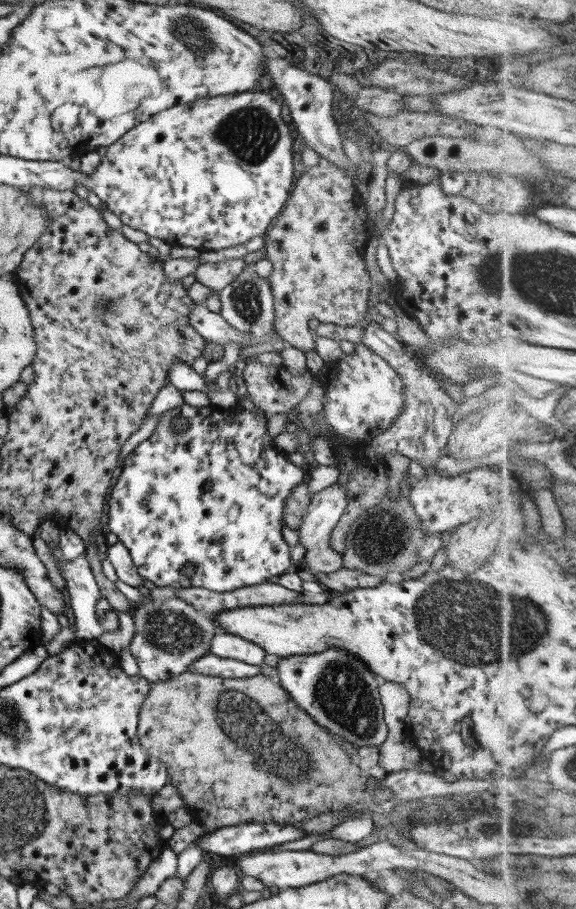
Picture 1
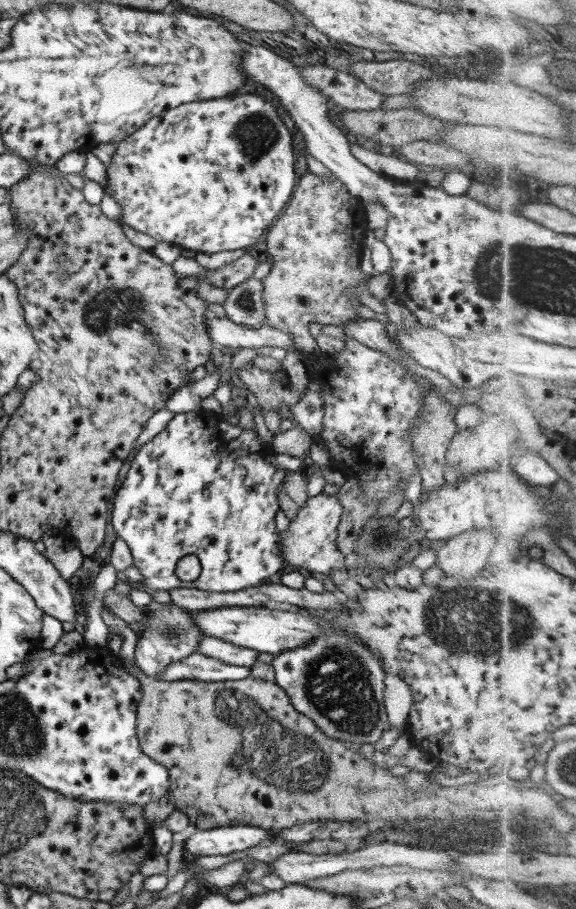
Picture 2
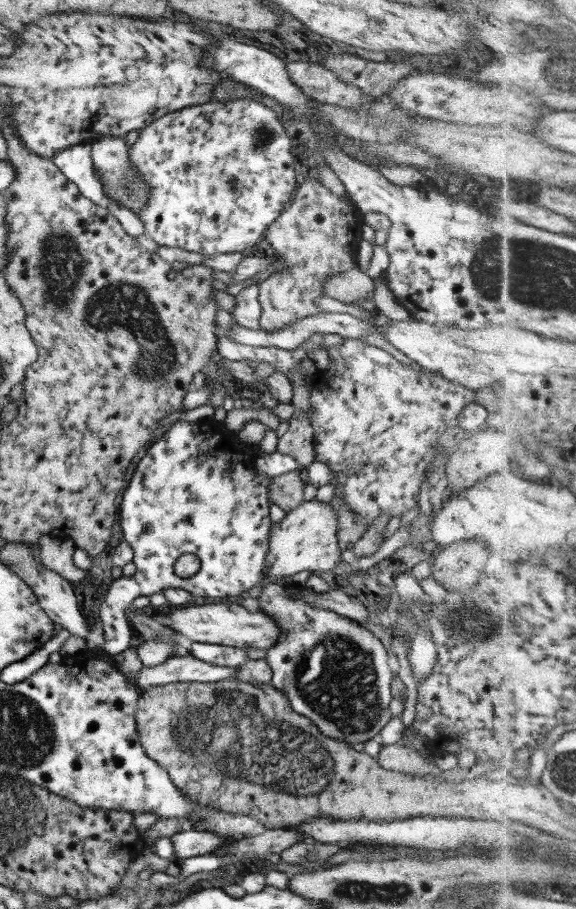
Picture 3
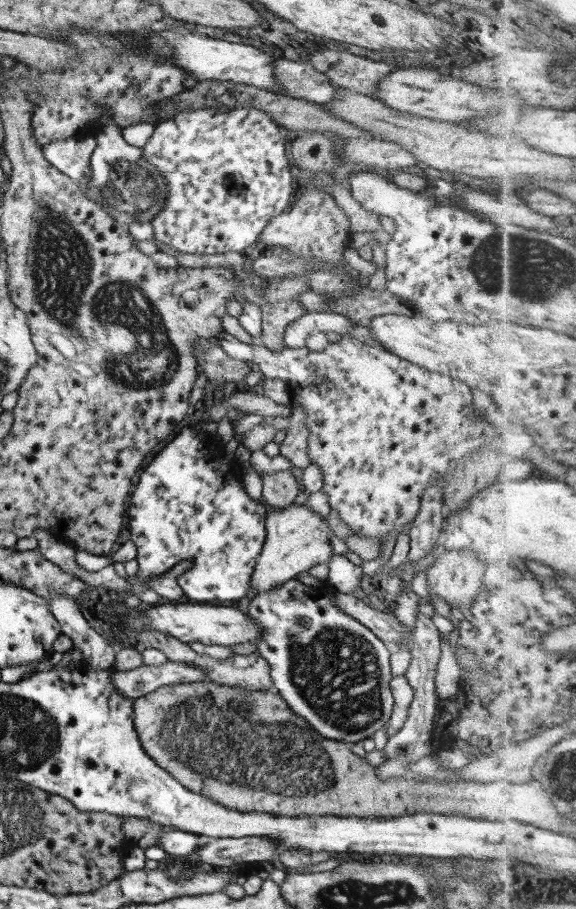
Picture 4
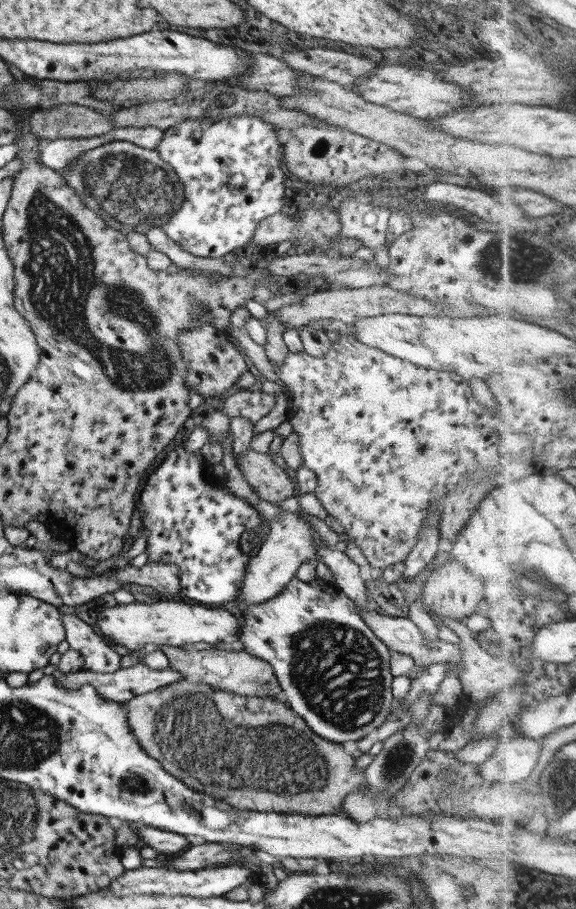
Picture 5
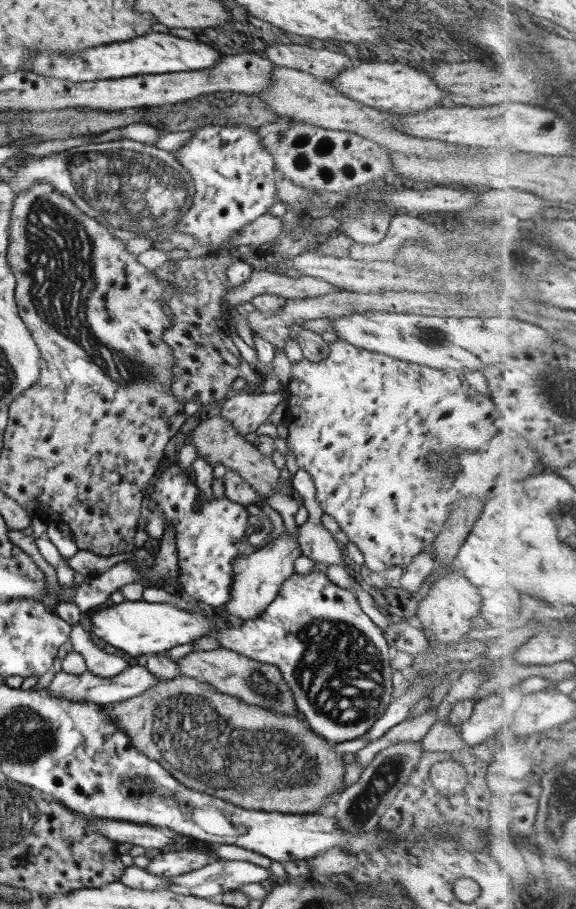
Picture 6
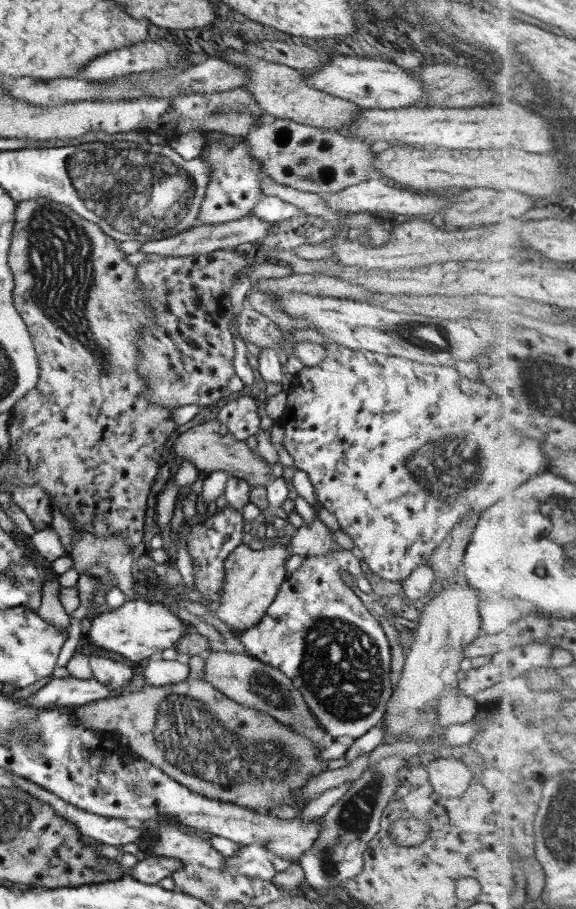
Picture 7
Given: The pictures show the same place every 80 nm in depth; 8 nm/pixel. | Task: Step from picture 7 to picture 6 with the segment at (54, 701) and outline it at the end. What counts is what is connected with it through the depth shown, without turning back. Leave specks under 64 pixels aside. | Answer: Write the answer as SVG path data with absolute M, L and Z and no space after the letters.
M128 665L124 671L111 678L98 677L87 670L83 674L67 674L60 670L53 675L47 690L50 696L61 697L64 698L63 700L93 702L93 704L105 705L141 694L141 692L157 683L158 678L152 675L144 666Z

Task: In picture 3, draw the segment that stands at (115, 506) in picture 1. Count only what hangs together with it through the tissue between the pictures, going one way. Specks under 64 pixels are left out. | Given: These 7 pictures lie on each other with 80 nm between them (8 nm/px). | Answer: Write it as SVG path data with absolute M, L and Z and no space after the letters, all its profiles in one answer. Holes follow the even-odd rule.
M211 418L200 423L177 420L136 460L135 470L120 495L116 512L123 541L132 548L135 573L129 578L120 577L110 582L97 612L104 638L101 647L107 655L113 656L128 648L131 632L124 609L131 606L131 601L137 596L157 594L164 588L177 587L193 596L225 598L238 596L263 579L263 561L268 551L272 523L268 515L269 478L259 474L253 464L259 451L258 446L241 442ZM182 554L193 554L199 560L198 572L185 579L177 578L173 572L174 562Z

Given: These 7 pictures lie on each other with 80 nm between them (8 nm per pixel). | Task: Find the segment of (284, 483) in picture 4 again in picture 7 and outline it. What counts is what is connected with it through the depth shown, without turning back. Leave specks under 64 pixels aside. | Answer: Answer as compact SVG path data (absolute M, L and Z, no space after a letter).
M216 418L204 424L193 426L187 432L177 436L171 449L175 458L189 461L198 472L203 474L221 470L227 473L228 476L243 479L251 487L267 485L270 482L269 464L257 454L253 454L244 441L235 440L227 432L225 426L221 422L217 422Z

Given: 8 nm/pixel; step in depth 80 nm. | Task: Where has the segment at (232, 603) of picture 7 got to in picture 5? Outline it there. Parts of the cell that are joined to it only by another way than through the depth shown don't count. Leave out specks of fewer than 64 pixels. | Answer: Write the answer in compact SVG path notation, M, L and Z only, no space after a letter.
M227 436L221 443L223 450L221 465L224 469L224 483L222 485L229 490L229 494L241 498L243 502L255 508L265 520L269 521L270 525L269 533L264 542L260 544L259 550L247 561L245 575L240 582L240 595L236 600L239 600L239 609L245 614L249 605L259 604L279 594L280 590L283 590L295 577L301 564L315 561L317 547L314 545L314 536L316 536L316 532L298 512L282 512L273 503L259 499L259 496L247 485L247 481L235 464L231 446L232 440L232 437Z

